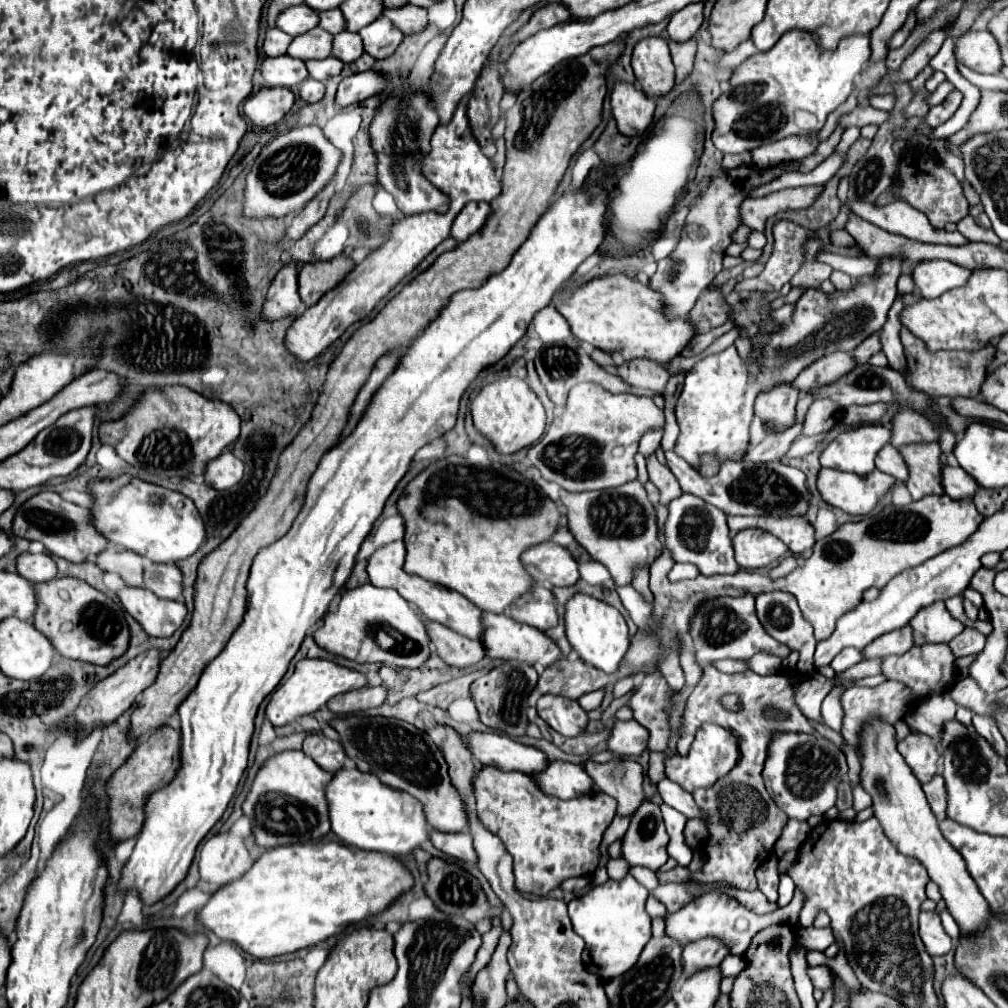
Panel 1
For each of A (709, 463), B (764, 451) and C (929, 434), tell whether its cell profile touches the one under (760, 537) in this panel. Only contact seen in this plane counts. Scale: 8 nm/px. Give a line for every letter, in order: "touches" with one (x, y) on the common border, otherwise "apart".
A: apart
B: apart
C: apart

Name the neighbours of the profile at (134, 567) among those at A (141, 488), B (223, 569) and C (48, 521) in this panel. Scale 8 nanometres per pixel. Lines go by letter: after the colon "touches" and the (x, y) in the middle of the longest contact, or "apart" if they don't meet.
A: touches (125, 548)
B: apart
C: touches (102, 550)

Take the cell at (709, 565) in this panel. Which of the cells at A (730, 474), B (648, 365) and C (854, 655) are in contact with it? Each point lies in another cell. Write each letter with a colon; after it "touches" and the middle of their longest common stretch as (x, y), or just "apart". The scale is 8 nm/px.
A: touches (707, 502)
B: apart
C: apart

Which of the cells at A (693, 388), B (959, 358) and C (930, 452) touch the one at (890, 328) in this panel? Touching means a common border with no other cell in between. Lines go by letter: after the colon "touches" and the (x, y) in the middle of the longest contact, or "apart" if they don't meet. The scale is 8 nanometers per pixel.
A: touches (888, 312)
B: touches (903, 350)
C: apart

